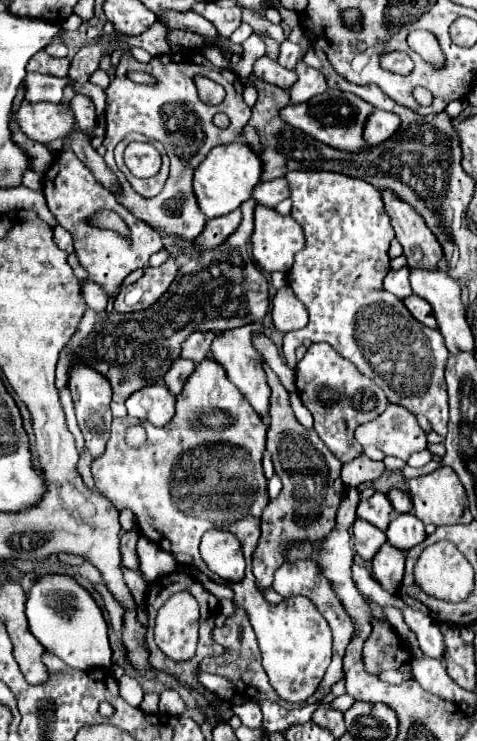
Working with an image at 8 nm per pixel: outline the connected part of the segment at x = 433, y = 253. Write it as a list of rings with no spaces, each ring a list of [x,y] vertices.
[[[383,190],[381,196],[397,240],[403,246],[407,264],[415,268],[435,270],[443,260],[443,252],[439,248],[439,242],[435,240],[435,234],[427,228],[425,220],[415,212],[415,208],[399,200],[391,190]]]

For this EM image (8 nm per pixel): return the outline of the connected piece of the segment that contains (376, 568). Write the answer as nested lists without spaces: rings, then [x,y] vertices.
[[[383,544],[373,558],[373,576],[389,592],[397,592],[405,572],[405,552],[391,544]]]

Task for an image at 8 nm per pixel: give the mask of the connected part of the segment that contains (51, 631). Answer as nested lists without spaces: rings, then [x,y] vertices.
[[[41,576],[27,596],[27,618],[33,636],[45,650],[59,656],[71,668],[93,670],[111,666],[111,646],[103,612],[71,576]]]

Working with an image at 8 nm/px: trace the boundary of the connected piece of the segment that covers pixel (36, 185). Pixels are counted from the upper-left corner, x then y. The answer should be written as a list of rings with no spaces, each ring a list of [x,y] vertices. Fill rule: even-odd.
[[[25,170],[25,172],[23,172],[23,186],[31,188],[31,190],[41,190],[41,188],[43,188],[41,176],[35,174],[33,170]]]

